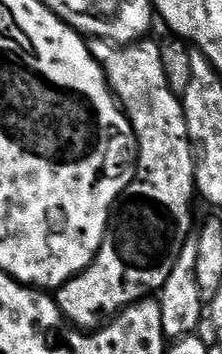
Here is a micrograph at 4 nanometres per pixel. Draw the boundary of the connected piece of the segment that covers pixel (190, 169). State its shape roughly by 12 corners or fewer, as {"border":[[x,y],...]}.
{"border":[[161,43],[98,45],[139,172],[99,253],[54,289],[102,328],[162,293],[197,200],[185,104]]}

